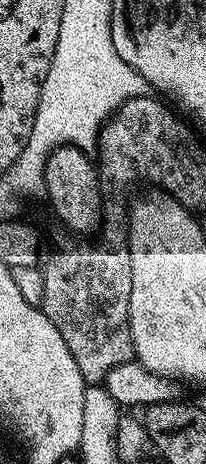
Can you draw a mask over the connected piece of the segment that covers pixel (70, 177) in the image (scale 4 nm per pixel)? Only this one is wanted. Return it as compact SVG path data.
M62 146L60 150L54 150L45 164L43 185L56 216L75 233L72 235L91 236L102 227L105 195L99 186L96 163L88 151L75 146Z

